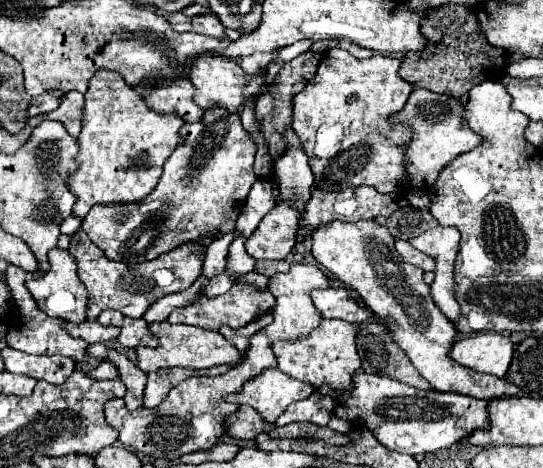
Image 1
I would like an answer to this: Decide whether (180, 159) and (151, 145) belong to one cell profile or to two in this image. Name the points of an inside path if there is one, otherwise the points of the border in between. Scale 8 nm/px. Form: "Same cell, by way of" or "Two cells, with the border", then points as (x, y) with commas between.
Two cells, with the border (140, 201), (156, 188), (162, 176), (166, 159), (172, 155), (176, 147), (182, 142), (180, 129), (185, 122)

